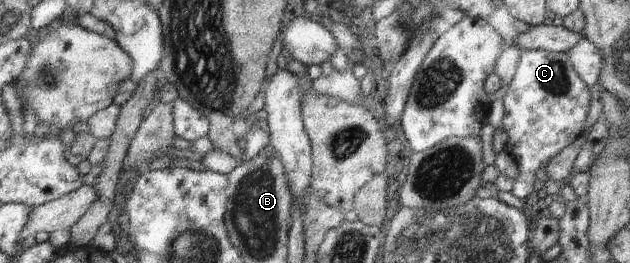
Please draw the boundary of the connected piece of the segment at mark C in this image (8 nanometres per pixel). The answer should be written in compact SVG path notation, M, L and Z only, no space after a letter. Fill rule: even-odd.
M522 50L514 75L507 85L506 94L501 98L503 117L500 127L507 135L504 150L516 162L518 175L513 178L511 192L514 197L525 200L533 191L536 170L545 167L560 150L564 149L582 133L584 120L590 101L589 87L576 75L565 53L547 52L544 50Z

